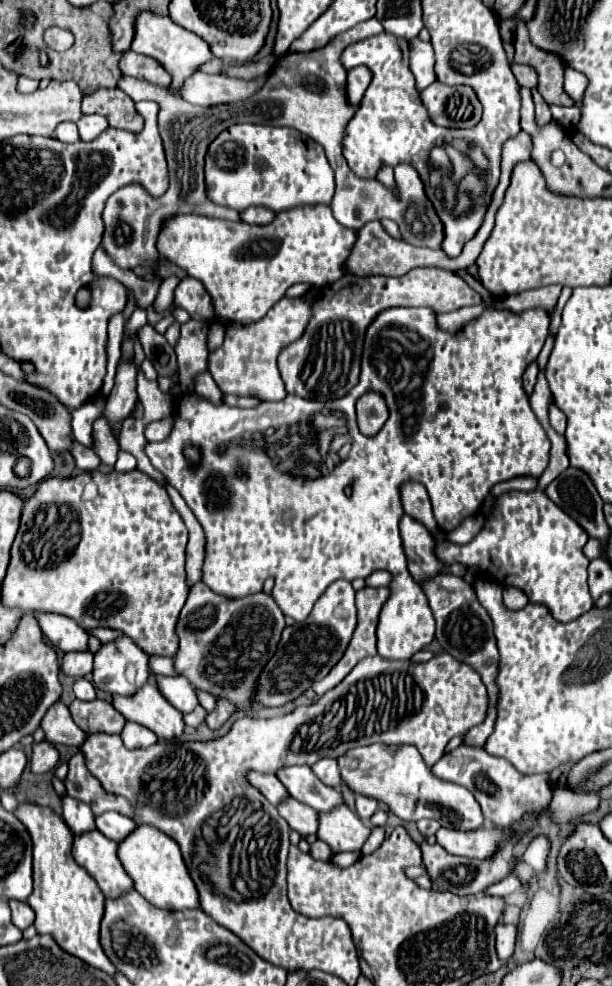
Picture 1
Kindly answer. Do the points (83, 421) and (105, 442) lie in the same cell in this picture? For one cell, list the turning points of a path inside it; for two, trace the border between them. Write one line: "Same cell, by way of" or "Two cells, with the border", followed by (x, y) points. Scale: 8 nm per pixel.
Two cells, with the border (94, 449), (94, 424), (96, 420), (99, 420), (103, 416)

